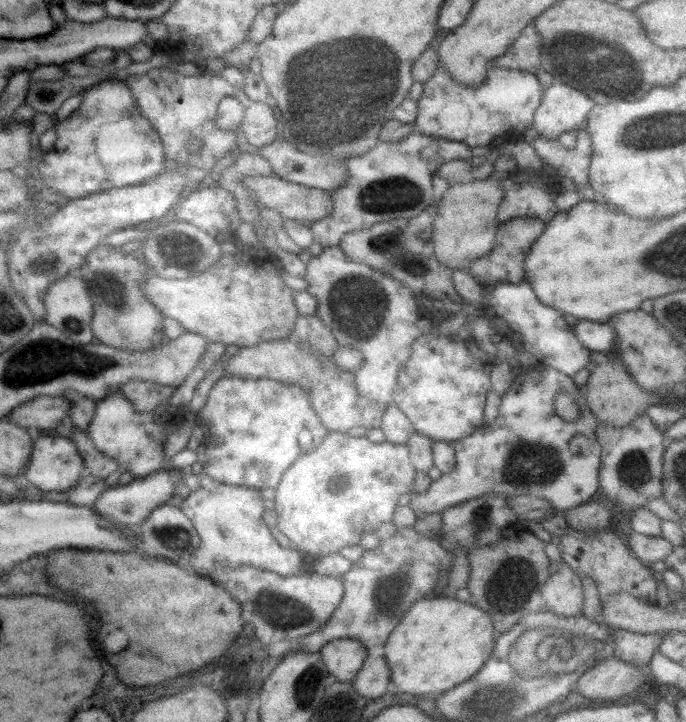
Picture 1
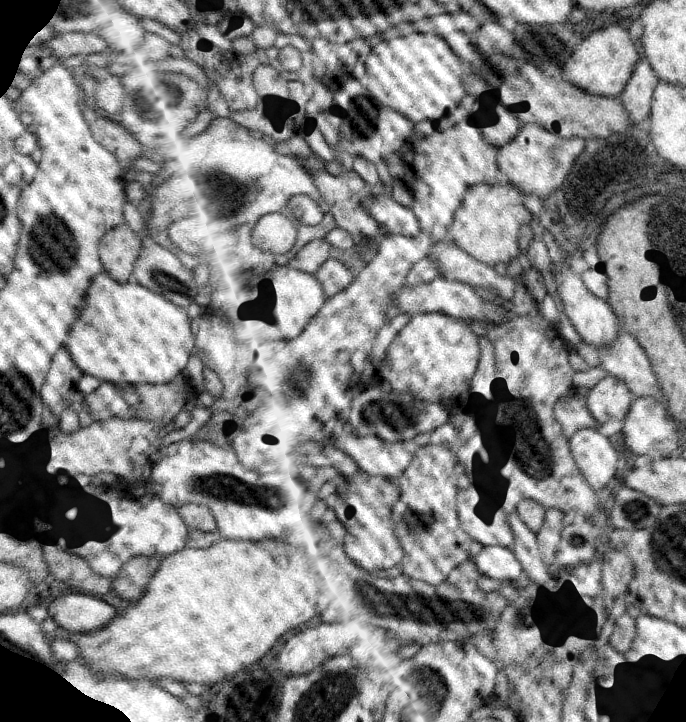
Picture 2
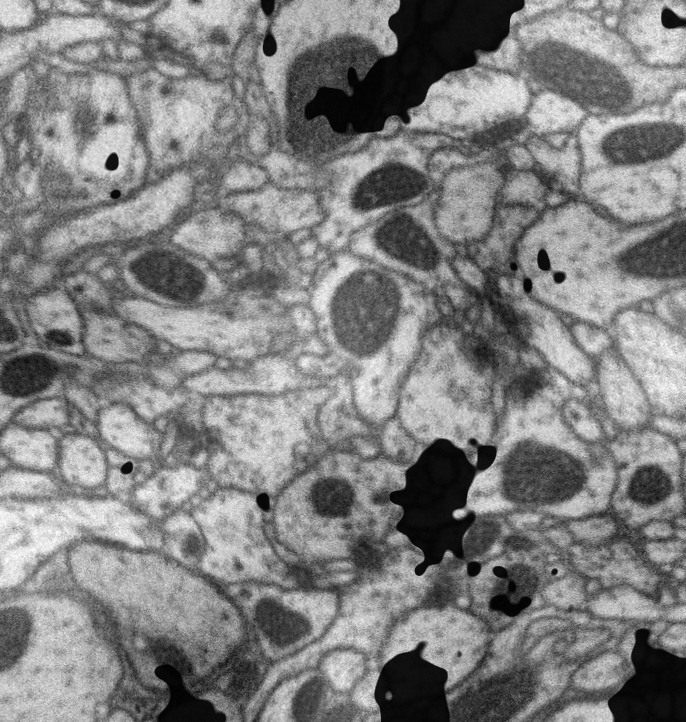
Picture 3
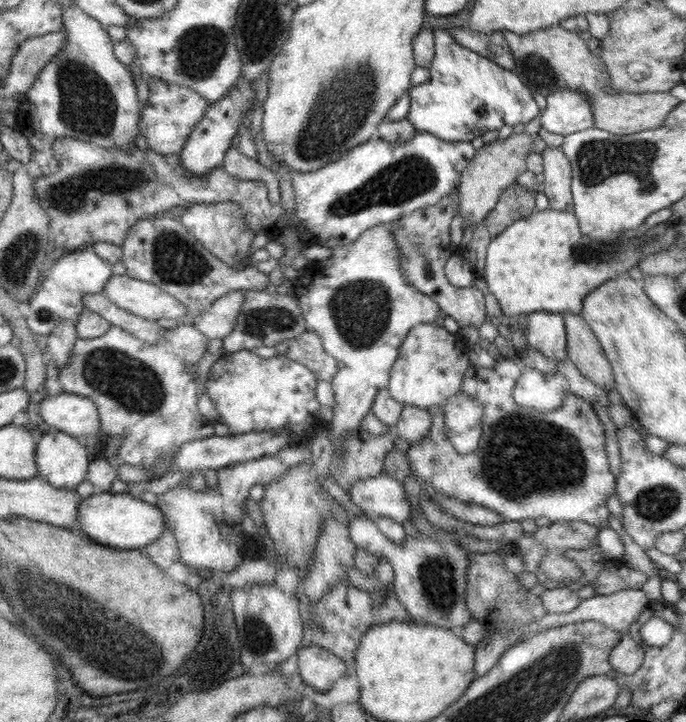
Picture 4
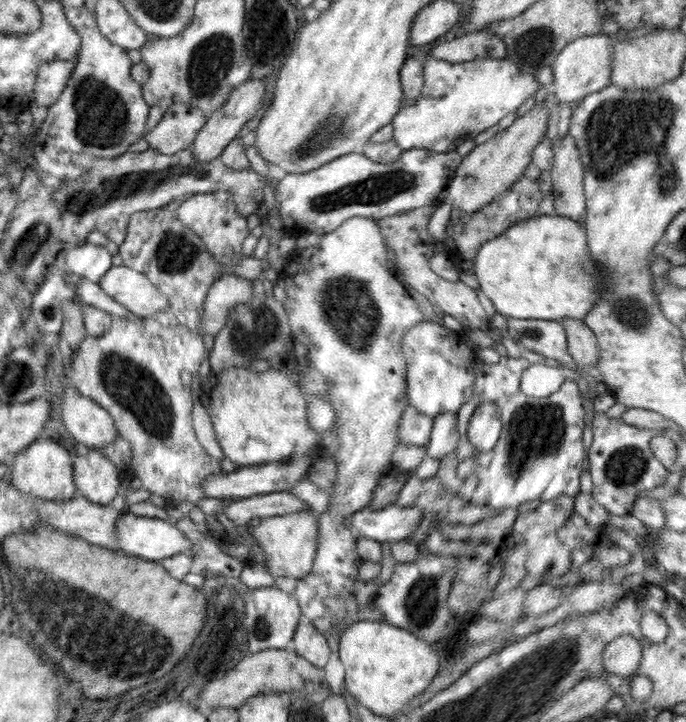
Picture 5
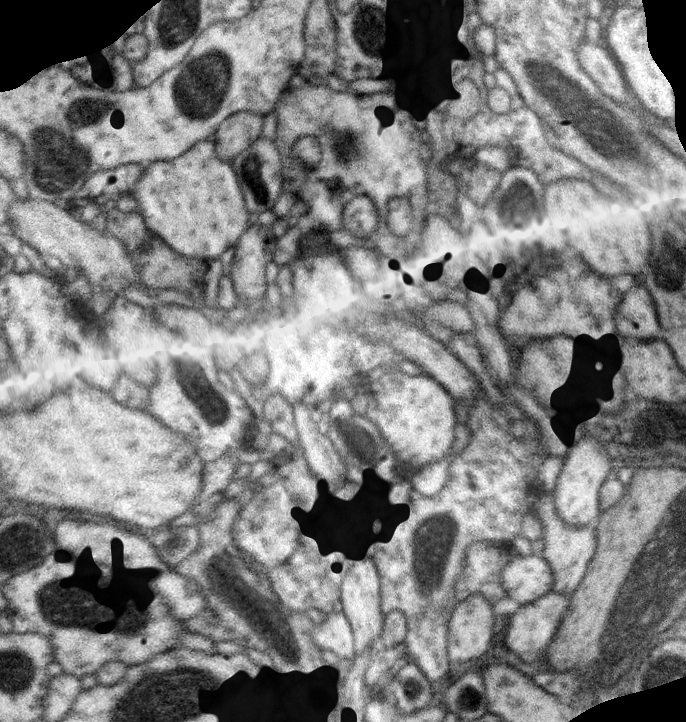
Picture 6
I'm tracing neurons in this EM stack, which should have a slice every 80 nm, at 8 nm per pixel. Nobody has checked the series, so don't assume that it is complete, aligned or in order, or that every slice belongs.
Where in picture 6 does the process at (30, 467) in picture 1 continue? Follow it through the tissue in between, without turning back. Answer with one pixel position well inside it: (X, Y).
(528, 577)

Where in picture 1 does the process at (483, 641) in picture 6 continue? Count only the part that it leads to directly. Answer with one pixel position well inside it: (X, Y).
(132, 438)

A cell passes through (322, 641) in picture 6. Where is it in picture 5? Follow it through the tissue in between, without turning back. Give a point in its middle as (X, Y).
(93, 262)

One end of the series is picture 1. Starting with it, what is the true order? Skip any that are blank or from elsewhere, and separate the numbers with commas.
1, 3, 4, 5, 2, 6

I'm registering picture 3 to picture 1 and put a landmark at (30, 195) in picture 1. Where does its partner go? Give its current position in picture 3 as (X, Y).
(7, 215)

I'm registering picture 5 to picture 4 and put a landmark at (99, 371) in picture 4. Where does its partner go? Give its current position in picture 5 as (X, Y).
(114, 378)

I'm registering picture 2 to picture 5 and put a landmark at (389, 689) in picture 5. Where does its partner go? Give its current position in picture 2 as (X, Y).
(411, 51)

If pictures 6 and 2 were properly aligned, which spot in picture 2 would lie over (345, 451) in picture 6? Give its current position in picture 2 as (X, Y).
(394, 432)

